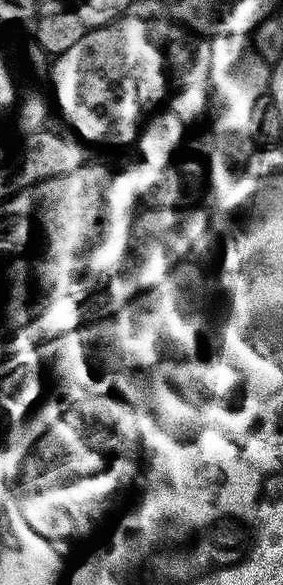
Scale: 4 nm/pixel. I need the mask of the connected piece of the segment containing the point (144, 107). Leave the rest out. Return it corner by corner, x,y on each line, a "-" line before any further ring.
128,17
115,18
108,26
85,29
82,40
78,40
78,44
73,44
71,48
66,48
66,52
55,55
53,61
56,63
52,66
50,94
51,97
52,94
56,97
54,110
60,113
61,120
68,125
67,133
77,134
88,146
131,147
140,133
142,116
159,107
169,97
168,77
171,74
181,74
185,83
200,82
208,77
210,45
207,41
189,36
183,25
172,20
159,22
156,18

